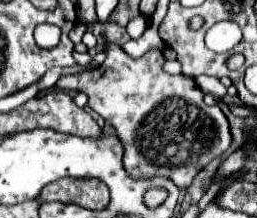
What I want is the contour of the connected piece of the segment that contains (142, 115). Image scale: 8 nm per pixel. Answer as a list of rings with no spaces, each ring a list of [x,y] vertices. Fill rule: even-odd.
[[[103,36],[106,61],[94,71],[62,75],[56,87],[88,95],[90,109],[116,129],[124,149],[124,167],[134,179],[168,177],[178,187],[188,187],[204,167],[220,161],[230,149],[232,133],[226,115],[218,105],[208,107],[204,103],[194,79],[164,73],[164,55],[160,51],[130,59],[122,47]]]

